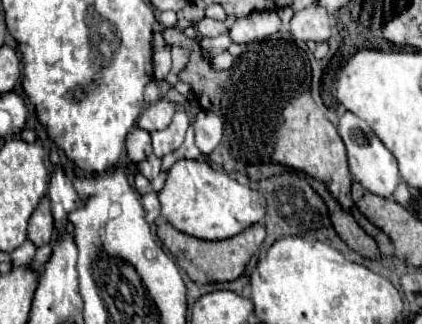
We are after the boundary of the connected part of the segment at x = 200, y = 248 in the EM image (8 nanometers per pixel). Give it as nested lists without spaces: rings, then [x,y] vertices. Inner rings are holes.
[[[161,221],[157,225],[157,237],[165,245],[165,249],[169,249],[169,253],[177,259],[179,267],[189,275],[189,279],[195,281],[195,283],[205,285],[205,283],[223,283],[223,281],[237,279],[243,273],[243,269],[245,269],[247,261],[251,259],[251,255],[263,243],[265,227],[261,223],[255,223],[255,225],[247,227],[245,231],[241,231],[235,237],[221,239],[221,241],[203,241],[203,239],[197,239],[197,237],[191,237],[187,233],[177,231],[167,221]]]

